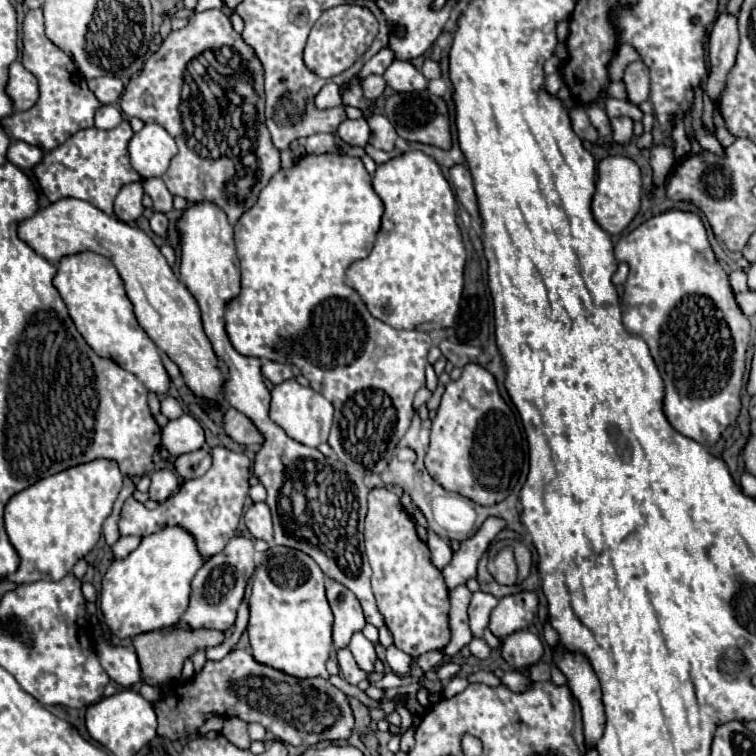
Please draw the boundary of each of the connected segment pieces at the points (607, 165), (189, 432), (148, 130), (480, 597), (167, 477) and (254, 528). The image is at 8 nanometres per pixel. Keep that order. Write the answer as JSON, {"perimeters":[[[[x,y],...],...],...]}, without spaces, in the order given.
{"perimeters":[[[[615,155],[615,157],[605,157],[599,167],[597,167],[597,189],[593,195],[593,217],[605,229],[609,235],[619,235],[637,215],[639,205],[641,205],[641,173],[635,161]]],[[[181,415],[165,425],[161,431],[161,447],[171,455],[183,455],[201,449],[205,443],[203,427],[193,415]]],[[[145,125],[129,141],[131,165],[143,179],[161,177],[175,153],[175,139],[161,125]]],[[[483,591],[473,593],[469,603],[469,627],[473,637],[483,637],[483,631],[489,625],[489,615],[495,609],[495,605],[497,605],[497,599],[493,595]]],[[[157,469],[149,473],[151,477],[151,487],[149,487],[149,497],[155,501],[165,501],[179,485],[177,475],[171,469]]],[[[261,501],[261,503],[253,503],[245,515],[243,521],[247,525],[247,529],[251,531],[251,535],[255,539],[263,539],[267,543],[273,541],[273,523],[271,523],[271,513],[269,507]]]]}

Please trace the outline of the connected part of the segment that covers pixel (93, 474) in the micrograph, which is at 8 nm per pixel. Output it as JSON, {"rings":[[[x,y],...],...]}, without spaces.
{"rings":[[[95,459],[45,477],[13,495],[5,507],[5,529],[11,545],[21,557],[21,565],[9,581],[59,581],[67,575],[73,565],[97,545],[101,525],[111,515],[113,503],[121,491],[121,477],[115,461]]]}

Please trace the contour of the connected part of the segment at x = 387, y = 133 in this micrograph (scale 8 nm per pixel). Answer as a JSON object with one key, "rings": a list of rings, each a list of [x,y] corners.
{"rings":[[[371,115],[367,119],[367,123],[371,127],[369,145],[373,145],[375,149],[381,149],[381,151],[393,151],[395,139],[397,139],[397,131],[391,127],[389,119],[385,115]]]}

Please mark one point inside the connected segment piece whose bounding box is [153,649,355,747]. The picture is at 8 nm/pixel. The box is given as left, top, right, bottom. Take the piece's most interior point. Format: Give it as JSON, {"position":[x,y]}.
{"position":[303,712]}

